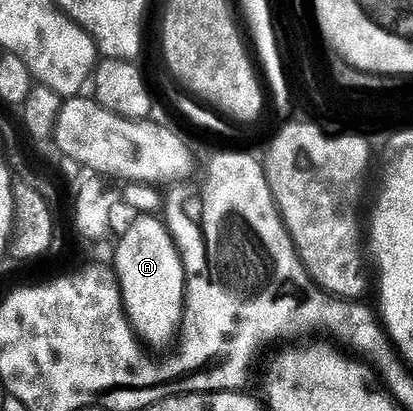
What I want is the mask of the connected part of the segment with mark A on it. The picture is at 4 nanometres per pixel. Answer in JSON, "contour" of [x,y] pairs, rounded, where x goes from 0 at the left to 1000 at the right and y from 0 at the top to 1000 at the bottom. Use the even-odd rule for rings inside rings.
{"contour":[[[370,523],[334,526],[317,557],[281,589],[278,662],[293,698],[293,727],[303,737],[303,759],[312,764],[312,788],[354,842],[400,839],[409,827],[416,832],[431,818],[450,754],[448,659],[436,611],[402,550],[383,530],[380,540],[375,528]]]}

